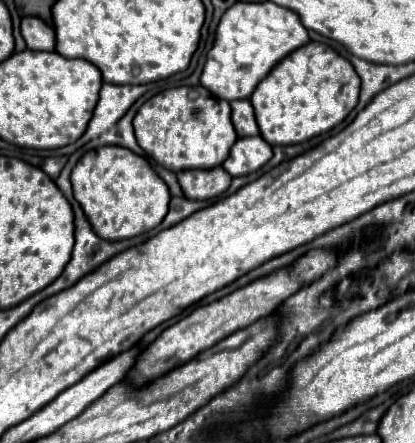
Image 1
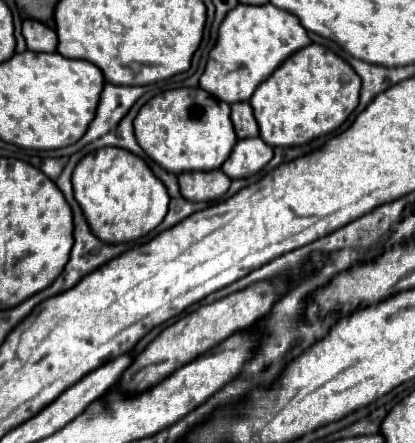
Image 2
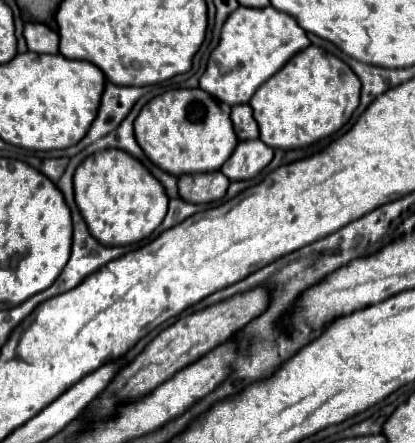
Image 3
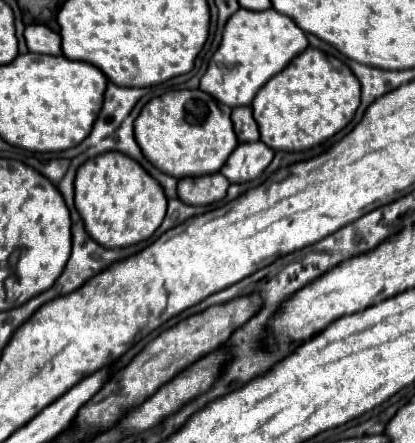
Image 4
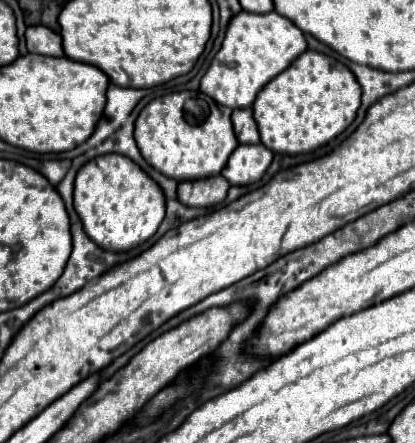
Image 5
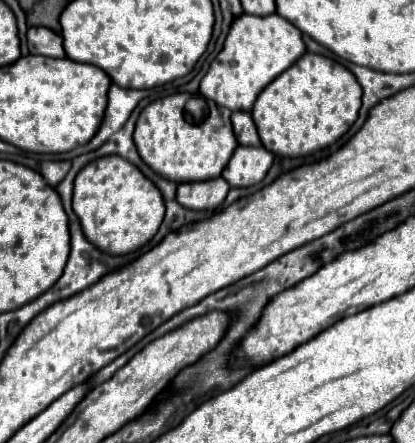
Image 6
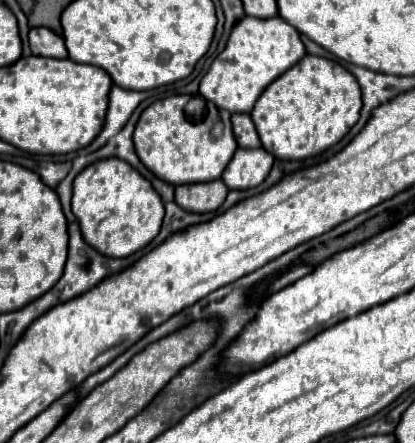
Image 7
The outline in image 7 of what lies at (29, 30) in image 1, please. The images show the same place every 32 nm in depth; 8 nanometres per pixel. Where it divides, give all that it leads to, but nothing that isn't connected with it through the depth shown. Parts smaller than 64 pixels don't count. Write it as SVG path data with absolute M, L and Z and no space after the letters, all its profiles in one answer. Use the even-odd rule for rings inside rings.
M32 28L30 34L30 50L36 56L48 56L48 58L68 58L64 40L54 34L48 28Z

